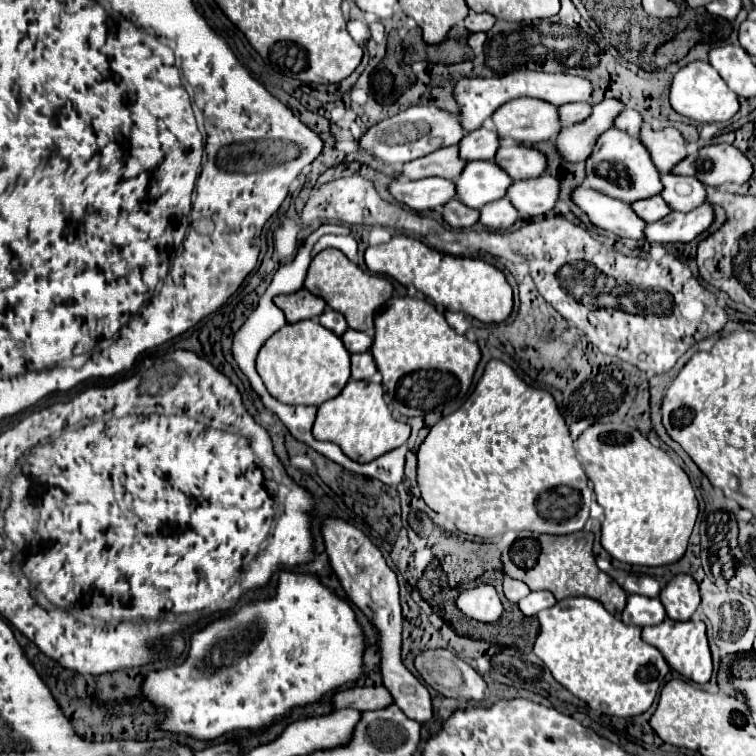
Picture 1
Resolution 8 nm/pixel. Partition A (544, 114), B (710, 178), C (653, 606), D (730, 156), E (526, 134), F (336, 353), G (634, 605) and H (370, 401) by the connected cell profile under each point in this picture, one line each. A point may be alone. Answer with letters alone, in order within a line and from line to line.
A E
B D
C G
F
H

